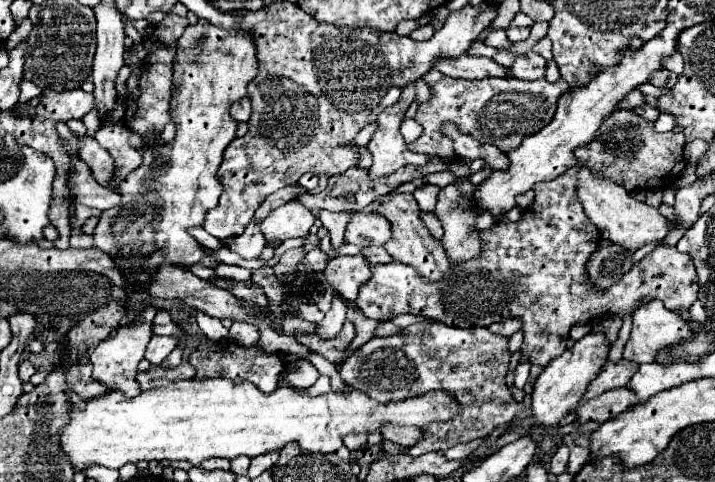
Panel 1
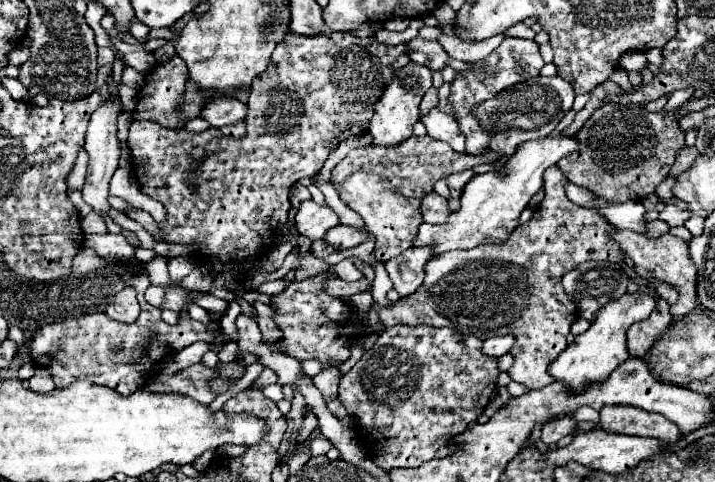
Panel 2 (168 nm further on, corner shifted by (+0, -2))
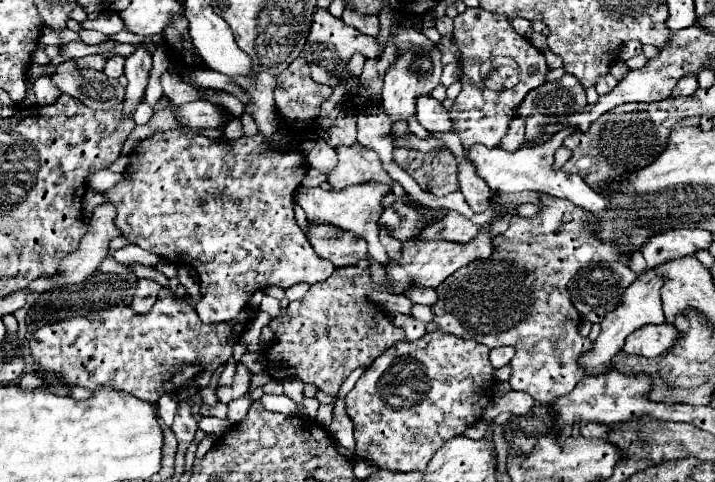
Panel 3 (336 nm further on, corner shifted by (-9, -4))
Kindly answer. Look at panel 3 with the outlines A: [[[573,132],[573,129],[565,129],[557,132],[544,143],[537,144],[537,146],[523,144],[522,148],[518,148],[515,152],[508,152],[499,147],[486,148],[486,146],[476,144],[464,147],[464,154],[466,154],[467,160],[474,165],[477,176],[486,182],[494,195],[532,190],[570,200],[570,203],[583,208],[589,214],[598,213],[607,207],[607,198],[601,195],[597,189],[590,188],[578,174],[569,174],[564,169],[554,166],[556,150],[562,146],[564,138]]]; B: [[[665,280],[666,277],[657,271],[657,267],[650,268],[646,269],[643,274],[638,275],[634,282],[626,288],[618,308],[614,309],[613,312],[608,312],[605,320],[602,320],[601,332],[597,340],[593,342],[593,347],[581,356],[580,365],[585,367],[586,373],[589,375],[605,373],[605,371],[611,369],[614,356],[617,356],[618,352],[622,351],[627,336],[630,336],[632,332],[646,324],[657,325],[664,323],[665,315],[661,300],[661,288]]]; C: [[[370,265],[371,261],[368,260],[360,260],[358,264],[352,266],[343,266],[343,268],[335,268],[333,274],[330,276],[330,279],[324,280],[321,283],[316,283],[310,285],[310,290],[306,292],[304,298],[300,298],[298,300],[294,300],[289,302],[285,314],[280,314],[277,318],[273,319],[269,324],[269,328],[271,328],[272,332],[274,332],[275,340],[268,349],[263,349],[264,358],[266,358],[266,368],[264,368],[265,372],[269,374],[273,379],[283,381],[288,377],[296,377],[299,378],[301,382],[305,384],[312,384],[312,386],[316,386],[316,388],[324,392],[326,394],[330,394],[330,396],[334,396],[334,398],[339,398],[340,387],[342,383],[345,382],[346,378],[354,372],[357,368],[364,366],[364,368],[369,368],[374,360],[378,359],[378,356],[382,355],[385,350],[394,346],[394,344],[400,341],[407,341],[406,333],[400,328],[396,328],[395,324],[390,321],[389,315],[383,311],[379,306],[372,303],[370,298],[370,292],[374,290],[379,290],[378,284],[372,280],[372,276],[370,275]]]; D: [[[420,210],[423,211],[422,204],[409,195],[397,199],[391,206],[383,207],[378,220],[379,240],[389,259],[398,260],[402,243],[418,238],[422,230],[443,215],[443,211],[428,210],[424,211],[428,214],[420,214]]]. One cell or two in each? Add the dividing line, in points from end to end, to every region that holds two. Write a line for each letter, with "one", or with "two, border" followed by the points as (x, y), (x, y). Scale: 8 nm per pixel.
A: one
B: one
C: one
D: two, border (380, 228), (383, 227), (393, 237), (402, 242)

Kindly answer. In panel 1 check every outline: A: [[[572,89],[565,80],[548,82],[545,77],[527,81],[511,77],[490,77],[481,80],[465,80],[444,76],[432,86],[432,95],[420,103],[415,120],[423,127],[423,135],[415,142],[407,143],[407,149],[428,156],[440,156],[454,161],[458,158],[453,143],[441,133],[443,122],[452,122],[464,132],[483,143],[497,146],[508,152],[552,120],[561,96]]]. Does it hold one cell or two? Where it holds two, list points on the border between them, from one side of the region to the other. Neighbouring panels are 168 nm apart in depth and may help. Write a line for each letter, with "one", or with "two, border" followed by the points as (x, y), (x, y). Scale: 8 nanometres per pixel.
A: one

